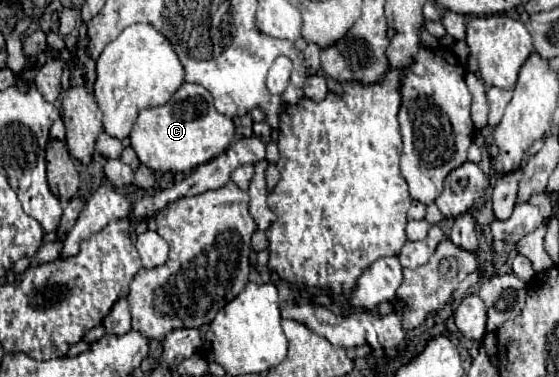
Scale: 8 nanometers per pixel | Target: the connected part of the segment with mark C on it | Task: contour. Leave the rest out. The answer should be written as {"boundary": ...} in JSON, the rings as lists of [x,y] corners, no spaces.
{"boundary":[[[185,82],[167,104],[141,110],[129,138],[131,148],[147,168],[177,174],[189,172],[225,152],[235,134],[251,136],[251,130],[235,128],[231,118],[215,110],[213,96],[203,86]]]}

